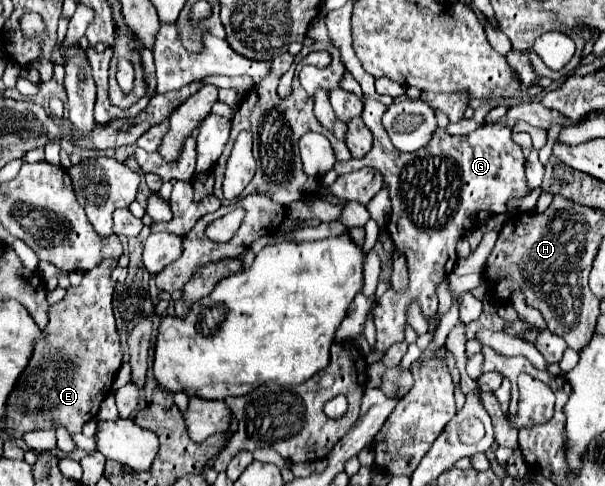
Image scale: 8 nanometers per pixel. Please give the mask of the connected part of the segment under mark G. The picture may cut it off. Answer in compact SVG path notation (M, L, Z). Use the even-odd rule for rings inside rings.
M364 95L362 97L364 103L364 111L362 111L362 121L366 123L366 127L372 131L374 135L374 147L370 149L370 153L362 159L356 161L336 161L334 171L338 175L342 173L350 173L350 171L358 171L362 167L374 167L382 173L384 179L384 187L390 193L390 201L392 201L392 213L388 219L388 235L392 237L396 249L400 249L406 259L408 259L408 287L404 291L394 291L392 287L380 297L378 307L374 311L374 323L376 323L376 351L388 349L390 345L398 343L404 339L404 327L406 327L406 305L416 297L422 305L424 317L430 317L436 313L438 309L438 297L436 297L436 285L440 281L444 281L454 265L456 265L456 243L458 239L478 227L480 221L486 221L492 215L500 215L506 213L506 201L508 199L522 199L528 195L528 187L526 187L526 175L524 175L524 153L522 147L516 145L512 141L512 129L504 123L492 123L492 125L482 125L472 133L466 135L450 135L444 129L436 131L436 137L432 137L432 141L424 147L418 149L416 153L396 153L396 149L392 149L392 143L388 141L388 133L384 133L382 121L380 117L384 115L386 105L382 105L380 101Z

